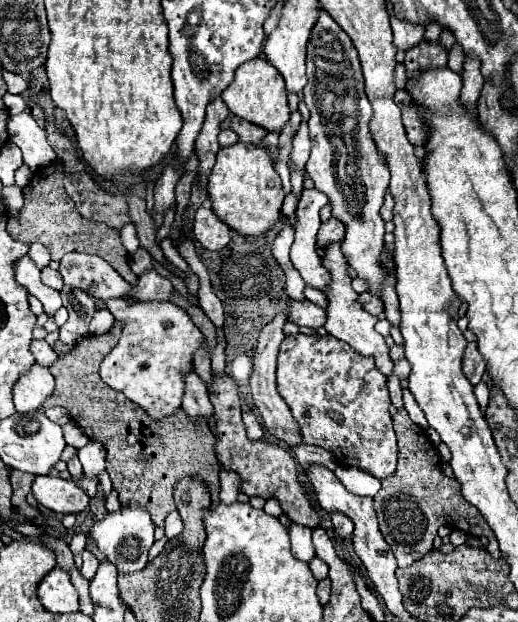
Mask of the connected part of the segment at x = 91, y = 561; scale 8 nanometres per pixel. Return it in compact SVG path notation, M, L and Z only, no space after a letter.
M84 550L84 552L82 552L82 560L84 560L84 564L82 564L82 568L80 568L80 574L82 574L86 580L92 580L94 574L96 574L96 570L98 570L98 558L96 558L90 550Z

